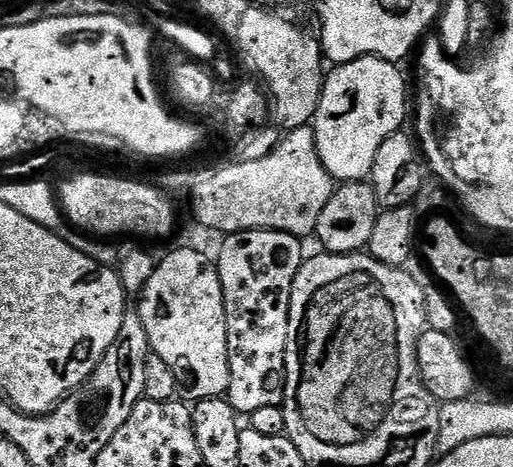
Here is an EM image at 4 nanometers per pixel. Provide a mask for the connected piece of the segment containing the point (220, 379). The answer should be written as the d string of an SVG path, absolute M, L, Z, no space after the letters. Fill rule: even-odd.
M178 248L159 259L154 265L152 278L142 287L136 315L142 320L144 330L148 334L151 353L164 362L178 375L178 387L190 402L207 400L213 396L225 397L230 385L228 370L228 334L226 333L226 315L224 314L224 298L218 277L215 261L210 260L202 252L194 248Z

